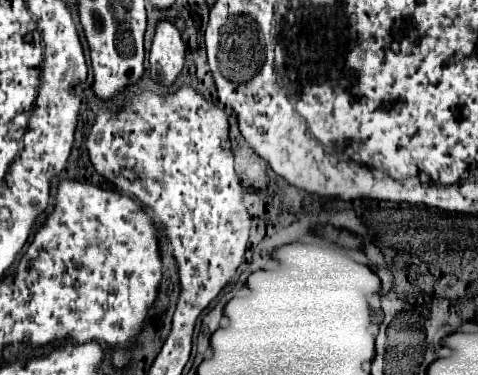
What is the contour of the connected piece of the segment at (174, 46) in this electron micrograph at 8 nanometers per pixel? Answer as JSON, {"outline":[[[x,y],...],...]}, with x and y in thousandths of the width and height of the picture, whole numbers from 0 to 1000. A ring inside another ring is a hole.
{"outline":[[[335,53],[326,64],[326,85],[314,123],[318,192],[335,197],[347,224],[360,224],[385,176],[385,144],[389,123],[377,101],[372,75],[351,53]]]}

